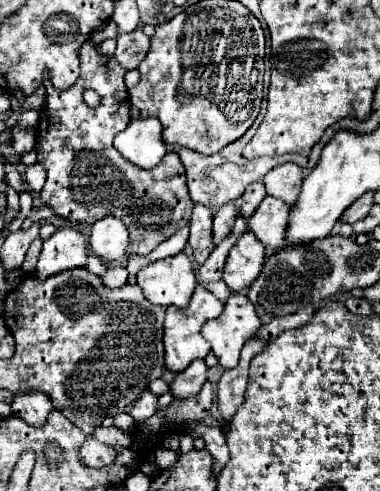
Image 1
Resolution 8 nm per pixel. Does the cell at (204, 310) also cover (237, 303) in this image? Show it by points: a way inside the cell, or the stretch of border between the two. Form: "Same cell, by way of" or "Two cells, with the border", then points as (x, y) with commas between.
Two cells, with the border (211, 350), (210, 342), (202, 334), (202, 328), (210, 320), (218, 319), (218, 316), (222, 315), (225, 303)

